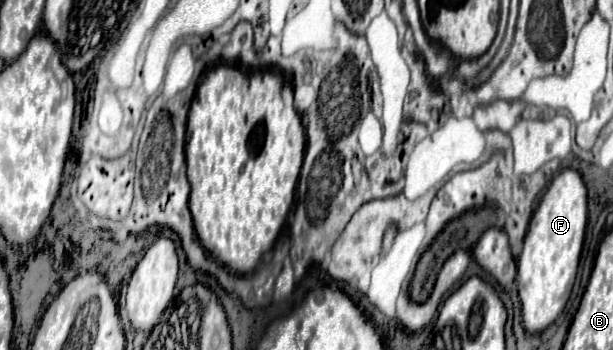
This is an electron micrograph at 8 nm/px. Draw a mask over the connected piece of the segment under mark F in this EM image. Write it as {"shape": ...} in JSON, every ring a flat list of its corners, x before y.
{"shape":[[562,169,548,183,530,219,524,247,516,259,516,285,522,301,522,323,530,333,540,333,550,327,570,297,580,261,586,219,586,185,578,171]]}

